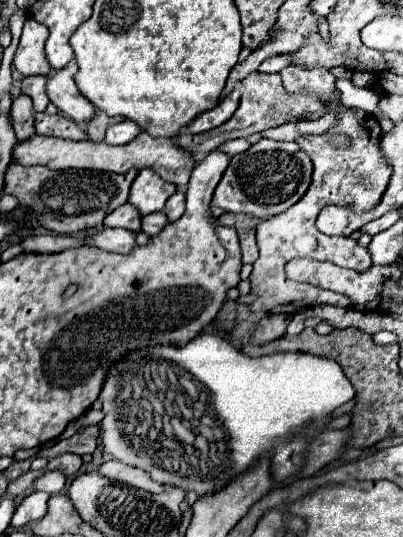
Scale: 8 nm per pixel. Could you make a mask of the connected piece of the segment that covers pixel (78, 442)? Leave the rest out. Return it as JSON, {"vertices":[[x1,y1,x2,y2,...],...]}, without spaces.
{"vertices":[[86,426,82,428,78,434,74,434,68,440,60,440,56,442,52,448,42,448,39,456,48,458,56,458,60,454,72,452,72,454,86,454,86,452,94,452,96,450,96,440,98,440,98,426]]}

